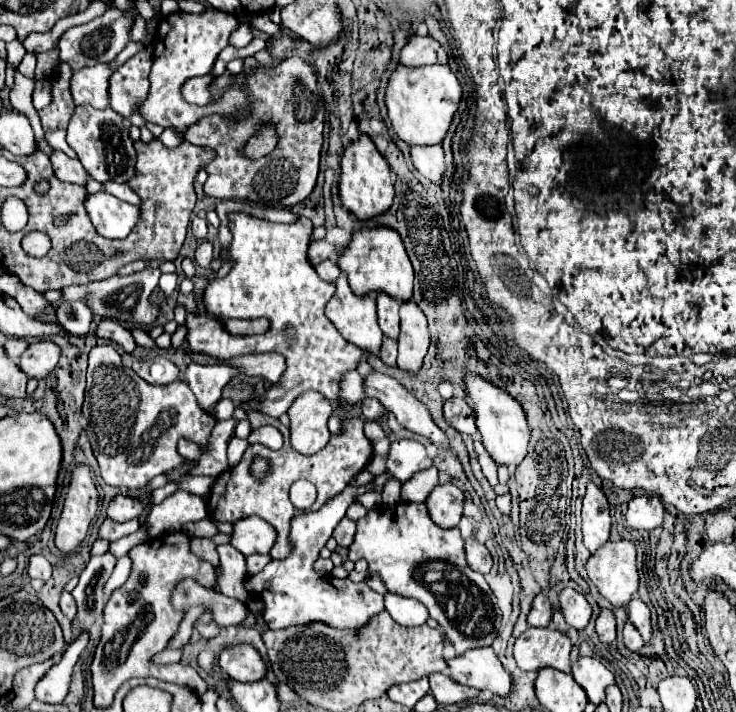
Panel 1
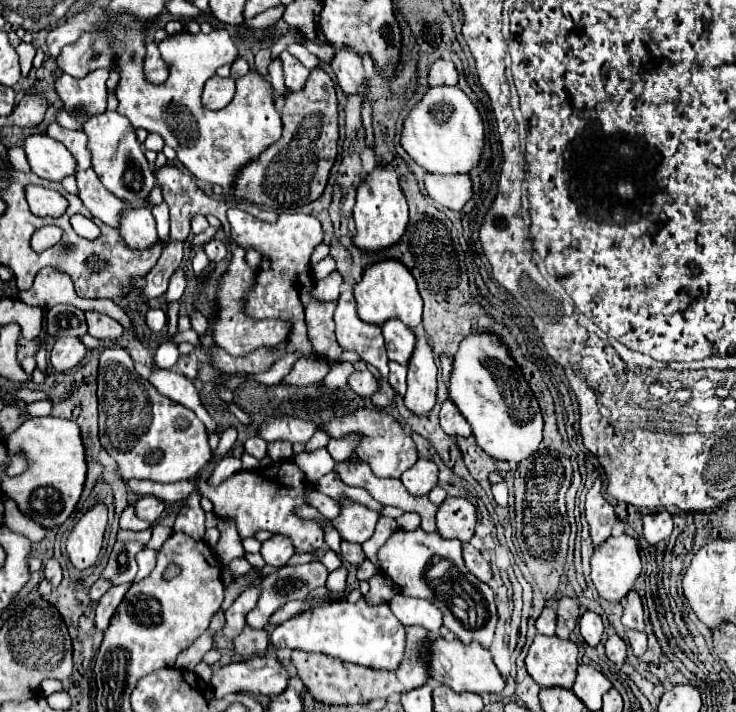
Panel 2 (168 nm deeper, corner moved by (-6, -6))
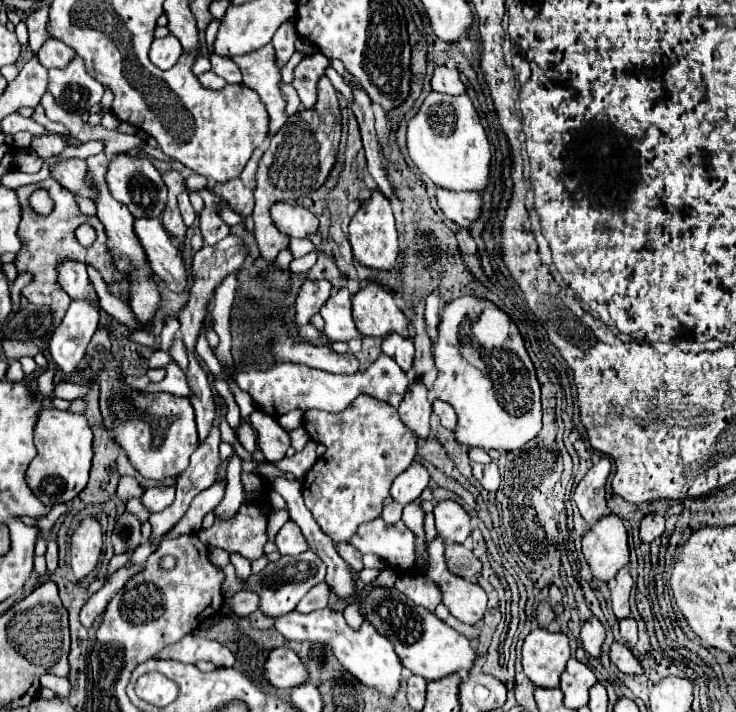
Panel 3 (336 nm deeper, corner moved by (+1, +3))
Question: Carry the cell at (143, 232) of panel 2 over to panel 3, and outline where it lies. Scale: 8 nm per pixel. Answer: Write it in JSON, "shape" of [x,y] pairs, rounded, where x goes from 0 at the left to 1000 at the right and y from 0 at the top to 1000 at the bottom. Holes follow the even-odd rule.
{"shape":[[[186,306],[181,323],[200,357],[200,368],[213,390],[219,390],[230,407],[249,410],[254,404],[254,382],[243,357],[243,348],[232,343],[230,329],[213,306]]]}

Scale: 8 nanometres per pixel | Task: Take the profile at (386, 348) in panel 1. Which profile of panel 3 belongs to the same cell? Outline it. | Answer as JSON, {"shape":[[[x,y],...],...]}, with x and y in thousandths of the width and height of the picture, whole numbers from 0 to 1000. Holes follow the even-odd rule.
{"shape":[[[518,497],[496,522],[488,522],[488,525],[474,525],[474,528],[458,528],[458,525],[450,525],[450,522],[442,522],[442,520],[431,520],[431,517],[417,517],[412,511],[395,511],[395,508],[385,508],[385,511],[376,511],[371,514],[368,520],[336,520],[336,522],[327,522],[321,515],[315,515],[311,520],[317,534],[325,539],[327,548],[338,551],[341,559],[346,562],[349,573],[357,576],[360,581],[365,584],[385,584],[390,579],[398,579],[398,576],[409,576],[409,579],[417,579],[423,573],[431,573],[431,576],[444,576],[444,579],[463,579],[469,576],[469,570],[482,562],[488,553],[504,553],[531,570],[542,570],[548,553],[553,551],[553,542],[556,542],[556,531],[553,525],[542,517],[542,511]]]}

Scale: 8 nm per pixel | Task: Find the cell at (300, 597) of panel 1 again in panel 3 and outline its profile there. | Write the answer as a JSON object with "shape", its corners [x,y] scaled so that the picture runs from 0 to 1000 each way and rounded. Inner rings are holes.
{"shape":[[[450,854],[428,857],[420,862],[406,862],[406,860],[393,860],[387,865],[374,868],[374,882],[376,888],[385,890],[387,899],[393,902],[428,902],[436,907],[444,907],[455,924],[463,930],[469,941],[474,941],[490,961],[507,963],[523,978],[534,978],[537,969],[542,966],[545,955],[545,927],[537,919],[537,910],[526,893],[520,893],[499,868],[493,871],[488,885],[480,885],[463,860],[455,860]]]}

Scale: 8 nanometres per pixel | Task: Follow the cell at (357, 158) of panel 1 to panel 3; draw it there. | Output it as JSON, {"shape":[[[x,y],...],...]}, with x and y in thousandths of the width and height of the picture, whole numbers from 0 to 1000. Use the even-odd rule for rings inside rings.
{"shape":[[[507,267],[504,278],[490,284],[490,292],[477,306],[474,340],[480,348],[480,360],[488,371],[512,376],[512,379],[529,379],[537,374],[537,365],[542,360],[542,323],[539,323],[539,312],[537,312],[531,287],[515,267]]]}

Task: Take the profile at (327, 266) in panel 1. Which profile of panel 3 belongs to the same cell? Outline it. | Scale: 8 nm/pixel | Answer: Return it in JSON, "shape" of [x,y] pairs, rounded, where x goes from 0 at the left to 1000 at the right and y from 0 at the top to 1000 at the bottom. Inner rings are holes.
{"shape":[[[414,390],[406,413],[404,413],[404,424],[401,424],[401,455],[412,458],[420,452],[420,447],[425,441],[433,438],[433,433],[444,424],[450,413],[450,396],[447,393],[423,393]]]}

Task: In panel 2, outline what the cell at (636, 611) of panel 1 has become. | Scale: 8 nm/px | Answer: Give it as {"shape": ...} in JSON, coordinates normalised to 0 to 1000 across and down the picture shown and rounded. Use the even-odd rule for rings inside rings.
{"shape":[[[859,827],[853,838],[848,841],[848,861],[845,861],[845,878],[853,883],[875,886],[875,858],[872,858],[872,844],[870,836]]]}

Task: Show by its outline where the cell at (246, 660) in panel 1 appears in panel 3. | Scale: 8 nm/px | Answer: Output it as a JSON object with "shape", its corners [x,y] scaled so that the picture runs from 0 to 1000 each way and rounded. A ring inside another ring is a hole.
{"shape":[[[371,910],[357,933],[357,955],[374,966],[398,966],[414,958],[417,944],[395,910]]]}

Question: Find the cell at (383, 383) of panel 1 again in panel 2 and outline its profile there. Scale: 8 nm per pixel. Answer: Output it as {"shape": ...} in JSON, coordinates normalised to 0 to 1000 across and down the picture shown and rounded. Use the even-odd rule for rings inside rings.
{"shape":[[[500,518],[497,521],[481,521],[473,529],[473,541],[478,549],[484,549],[492,558],[503,558],[514,546],[514,535],[508,532],[508,527]]]}

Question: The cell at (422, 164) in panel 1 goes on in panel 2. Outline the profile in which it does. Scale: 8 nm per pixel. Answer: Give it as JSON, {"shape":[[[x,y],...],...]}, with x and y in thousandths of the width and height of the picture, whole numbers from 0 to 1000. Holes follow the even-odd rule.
{"shape":[[[579,243],[579,268],[582,274],[614,294],[614,296],[628,296],[628,291],[639,282],[641,277],[641,254],[639,249],[630,249],[630,246],[617,246],[617,249],[606,249],[606,246],[587,246],[587,243]]]}

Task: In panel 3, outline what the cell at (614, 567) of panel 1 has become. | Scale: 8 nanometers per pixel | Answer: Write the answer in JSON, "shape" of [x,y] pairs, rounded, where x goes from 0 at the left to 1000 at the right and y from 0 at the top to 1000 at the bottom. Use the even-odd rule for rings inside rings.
{"shape":[[[836,722],[822,725],[792,753],[792,781],[811,815],[827,817],[855,789],[852,742]]]}

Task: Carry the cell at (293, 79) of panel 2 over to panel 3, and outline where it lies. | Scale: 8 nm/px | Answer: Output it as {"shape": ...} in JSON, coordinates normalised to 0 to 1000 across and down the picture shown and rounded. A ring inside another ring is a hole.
{"shape":[[[428,73],[417,81],[412,81],[401,98],[398,98],[398,124],[404,126],[409,146],[414,152],[423,152],[431,140],[431,112],[442,104],[442,96],[447,93],[447,84],[436,76]]]}

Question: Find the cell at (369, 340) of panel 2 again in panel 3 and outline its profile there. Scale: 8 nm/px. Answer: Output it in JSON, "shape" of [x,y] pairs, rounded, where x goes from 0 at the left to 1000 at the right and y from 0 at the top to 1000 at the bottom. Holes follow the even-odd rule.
{"shape":[[[461,404],[450,413],[444,427],[436,433],[436,444],[442,449],[442,472],[450,480],[474,480],[480,475],[493,475],[493,469],[482,461],[477,444],[477,410],[471,404]]]}

